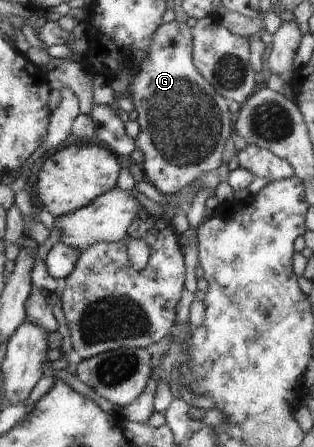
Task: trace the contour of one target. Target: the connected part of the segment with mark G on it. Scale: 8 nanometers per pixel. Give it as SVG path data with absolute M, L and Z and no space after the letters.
M169 22L155 30L151 36L153 44L149 48L145 64L135 74L131 82L131 100L139 115L141 132L135 139L137 150L143 154L144 177L163 195L177 194L189 182L197 180L205 172L217 171L222 164L225 143L234 134L235 115L229 111L231 102L217 93L217 90L197 72L193 64L192 28L186 22Z

